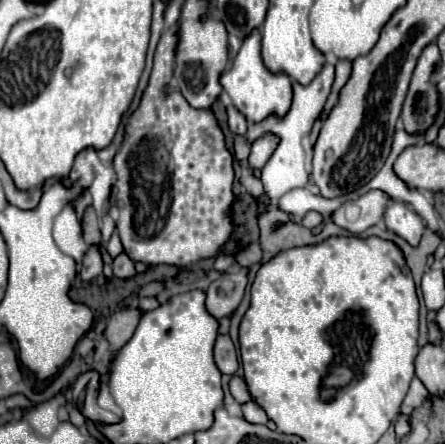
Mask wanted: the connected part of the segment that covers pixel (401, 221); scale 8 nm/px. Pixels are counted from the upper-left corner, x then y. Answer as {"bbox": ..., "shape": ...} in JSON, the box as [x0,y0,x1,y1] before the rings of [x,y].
{"bbox":[384,202,426,246],"shape":[[[392,202],[384,212],[384,220],[390,230],[398,232],[412,246],[416,246],[420,242],[420,236],[426,230],[424,220],[404,202]]]}

